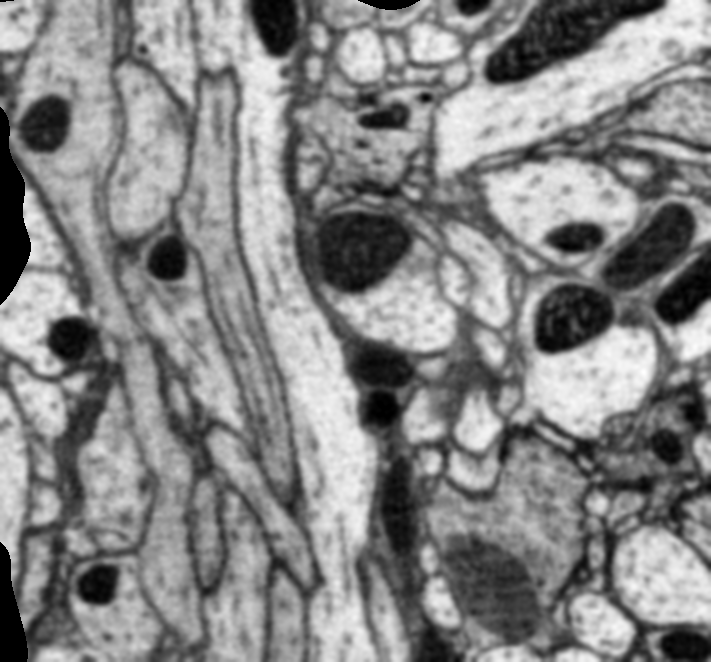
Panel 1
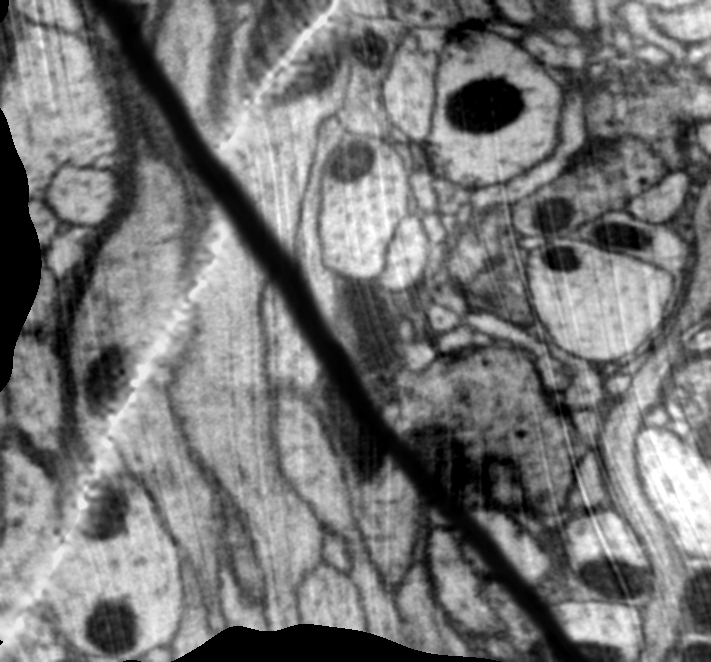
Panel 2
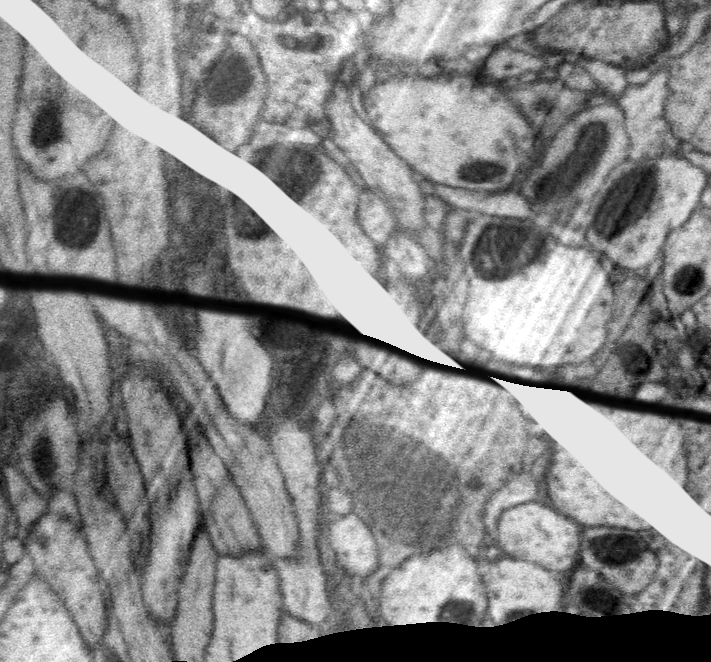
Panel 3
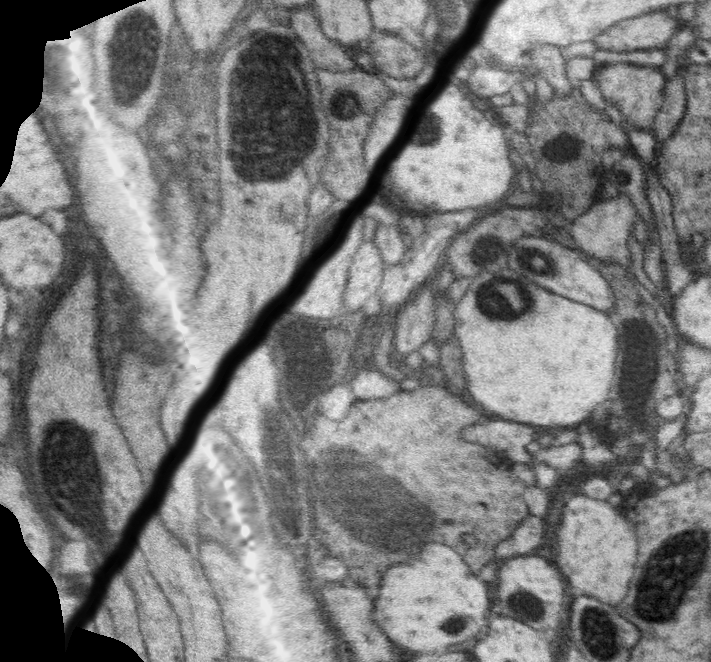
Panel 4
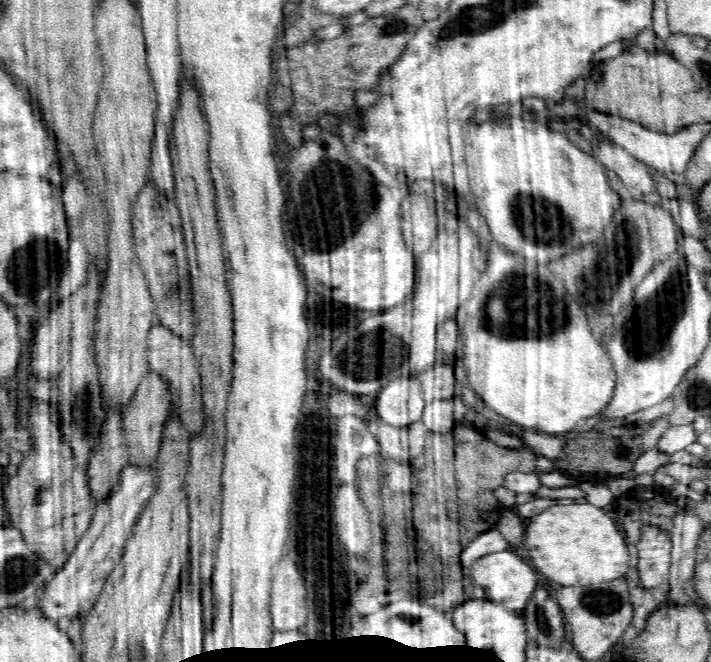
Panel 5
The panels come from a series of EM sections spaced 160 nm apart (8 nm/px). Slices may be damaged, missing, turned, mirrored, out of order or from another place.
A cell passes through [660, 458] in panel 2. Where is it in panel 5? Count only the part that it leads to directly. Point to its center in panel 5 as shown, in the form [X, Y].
[573, 542]

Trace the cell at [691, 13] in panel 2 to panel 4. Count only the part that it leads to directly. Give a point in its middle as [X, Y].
[655, 30]

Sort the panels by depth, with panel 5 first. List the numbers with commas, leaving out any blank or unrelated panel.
5, 1, 3, 4, 2

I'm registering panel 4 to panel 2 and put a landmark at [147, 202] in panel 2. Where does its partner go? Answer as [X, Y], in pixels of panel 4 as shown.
[82, 262]

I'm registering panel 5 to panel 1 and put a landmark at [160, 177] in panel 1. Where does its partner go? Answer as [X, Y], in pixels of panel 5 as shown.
[140, 96]

